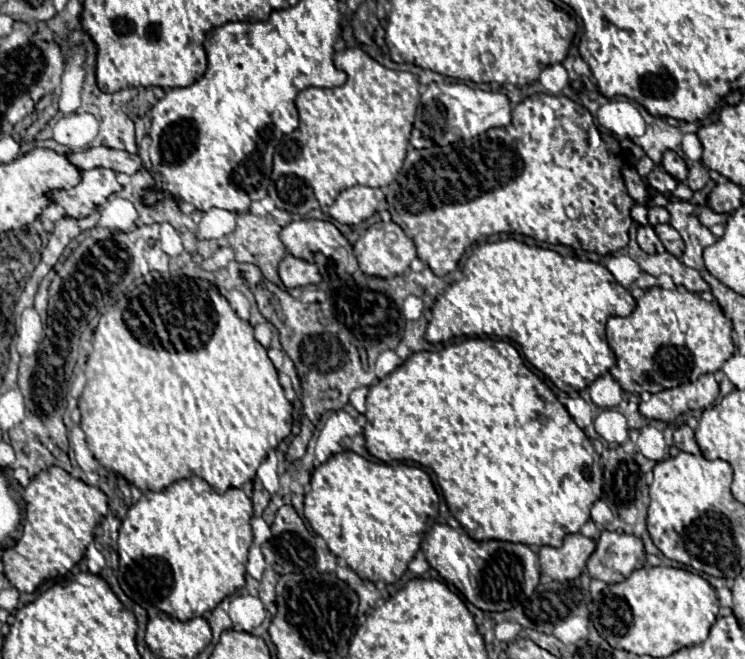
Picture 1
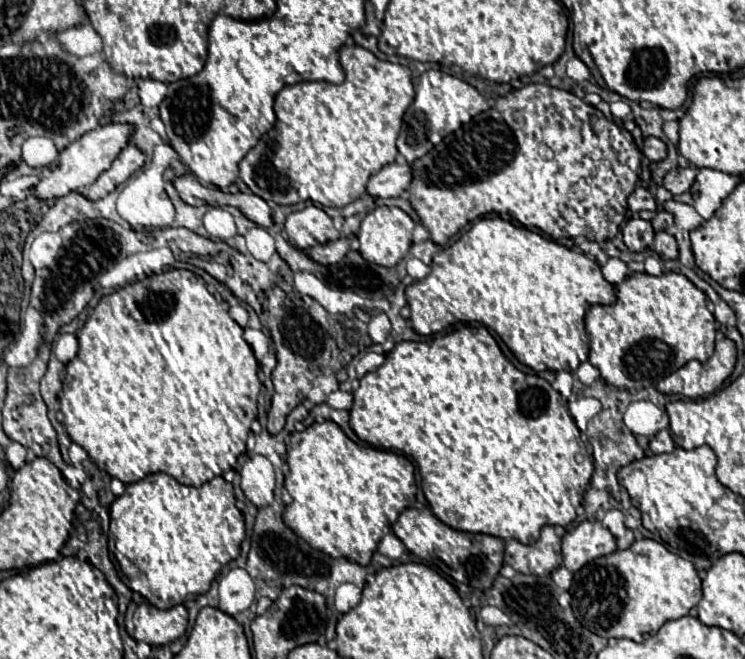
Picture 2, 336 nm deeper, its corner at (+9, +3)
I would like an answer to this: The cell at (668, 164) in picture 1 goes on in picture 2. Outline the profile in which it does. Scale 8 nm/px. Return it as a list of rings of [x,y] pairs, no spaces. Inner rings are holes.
[[[647,137],[647,139],[645,139],[645,145],[643,145],[643,153],[645,153],[645,157],[647,157],[649,161],[659,163],[659,161],[663,161],[663,159],[667,157],[667,147],[665,147],[665,143],[663,143],[661,139],[657,139],[657,137]]]

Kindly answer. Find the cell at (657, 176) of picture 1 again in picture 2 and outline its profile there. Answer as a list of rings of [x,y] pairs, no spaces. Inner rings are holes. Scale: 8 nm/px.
[[[689,165],[687,169],[671,169],[665,177],[663,177],[663,187],[673,193],[673,195],[679,195],[679,193],[685,193],[689,191],[689,187],[693,185],[695,181],[695,175],[697,175],[697,169],[693,165]]]

